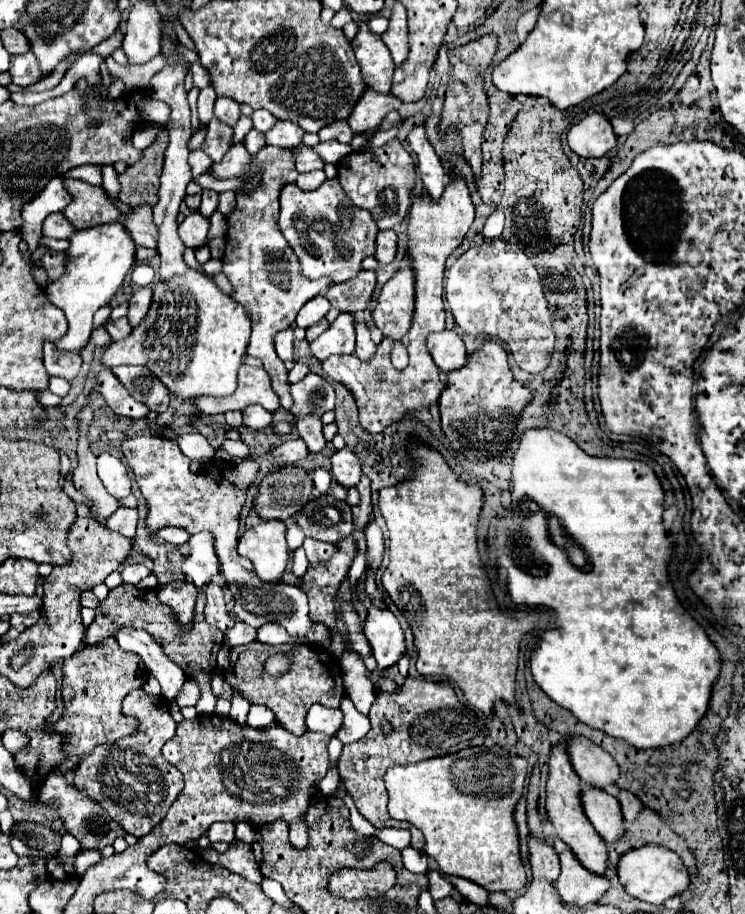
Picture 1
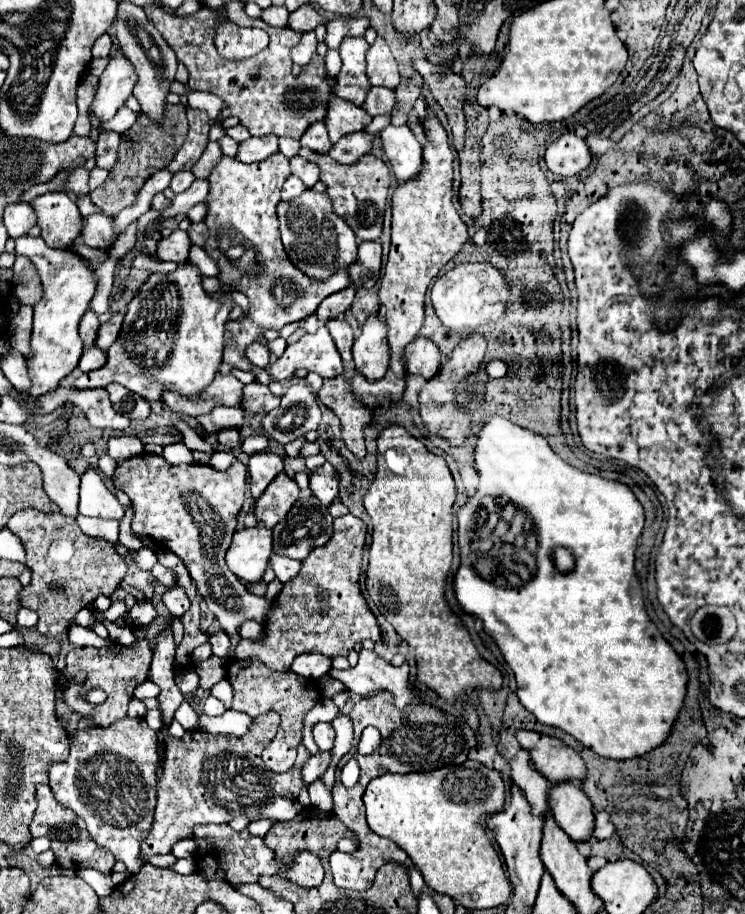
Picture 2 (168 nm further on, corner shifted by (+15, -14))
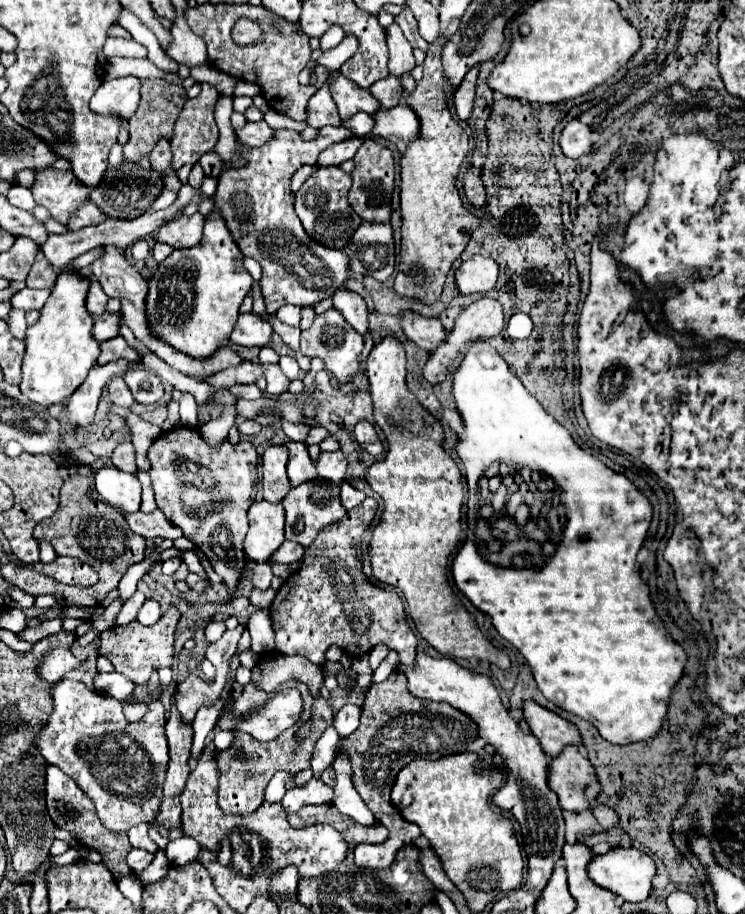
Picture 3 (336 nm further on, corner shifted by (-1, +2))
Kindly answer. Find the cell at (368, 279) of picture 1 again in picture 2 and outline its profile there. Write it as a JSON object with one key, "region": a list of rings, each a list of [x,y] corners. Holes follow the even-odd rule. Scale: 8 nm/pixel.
{"region":[[[344,288],[342,292],[336,292],[336,294],[328,296],[328,298],[320,304],[320,308],[316,310],[318,320],[320,320],[322,324],[326,324],[326,322],[332,320],[332,318],[340,318],[340,316],[350,308],[350,304],[352,304],[352,300],[354,300],[354,294],[356,294],[354,288]]]}

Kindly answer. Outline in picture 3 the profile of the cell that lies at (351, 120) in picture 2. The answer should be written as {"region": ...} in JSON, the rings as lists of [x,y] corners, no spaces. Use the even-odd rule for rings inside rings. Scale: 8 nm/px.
{"region":[[[338,76],[330,84],[330,92],[332,92],[332,98],[338,106],[342,120],[348,120],[350,116],[354,116],[358,112],[376,114],[380,110],[380,102],[372,96],[370,90],[360,88],[356,82],[352,82],[344,76]]]}

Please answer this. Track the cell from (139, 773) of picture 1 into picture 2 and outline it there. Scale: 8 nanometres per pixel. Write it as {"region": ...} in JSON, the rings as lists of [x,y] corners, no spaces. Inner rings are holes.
{"region":[[[124,718],[108,728],[100,728],[96,724],[90,724],[86,730],[80,730],[78,734],[68,734],[70,738],[70,756],[64,762],[52,762],[48,768],[50,776],[50,790],[54,798],[74,810],[84,822],[90,838],[102,846],[108,848],[116,860],[124,862],[126,870],[130,874],[140,872],[144,860],[140,858],[140,844],[148,836],[154,820],[154,808],[156,808],[156,768],[158,768],[158,752],[156,752],[156,732],[148,728],[144,718]]]}

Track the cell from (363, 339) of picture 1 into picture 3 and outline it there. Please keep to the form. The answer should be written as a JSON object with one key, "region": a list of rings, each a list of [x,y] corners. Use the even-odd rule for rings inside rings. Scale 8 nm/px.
{"region":[[[338,290],[334,292],[332,300],[334,300],[334,308],[346,318],[346,322],[360,336],[364,336],[368,332],[368,308],[366,308],[364,298],[350,290]]]}

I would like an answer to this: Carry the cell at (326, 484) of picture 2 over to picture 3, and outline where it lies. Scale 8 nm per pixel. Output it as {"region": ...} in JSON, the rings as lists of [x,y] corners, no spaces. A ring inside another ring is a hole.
{"region":[[[336,450],[336,452],[322,452],[318,462],[318,474],[334,484],[340,484],[344,482],[344,476],[346,476],[346,466],[348,466],[348,460],[346,460],[346,454],[342,450]]]}

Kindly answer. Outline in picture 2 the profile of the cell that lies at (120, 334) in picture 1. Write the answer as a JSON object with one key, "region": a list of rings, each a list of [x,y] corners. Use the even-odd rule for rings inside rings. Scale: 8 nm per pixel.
{"region":[[[86,310],[86,314],[80,320],[80,338],[82,338],[84,346],[94,346],[98,324],[100,324],[98,316],[92,310]]]}

